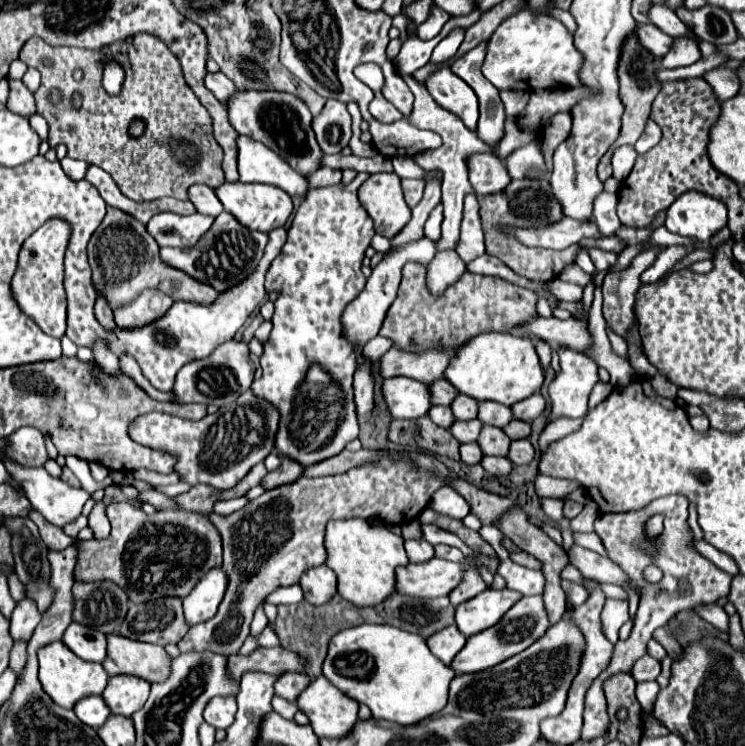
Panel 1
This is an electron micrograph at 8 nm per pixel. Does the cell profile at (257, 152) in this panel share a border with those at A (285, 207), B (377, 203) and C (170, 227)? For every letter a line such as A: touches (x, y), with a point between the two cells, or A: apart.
A: touches (267, 183)
B: apart
C: apart

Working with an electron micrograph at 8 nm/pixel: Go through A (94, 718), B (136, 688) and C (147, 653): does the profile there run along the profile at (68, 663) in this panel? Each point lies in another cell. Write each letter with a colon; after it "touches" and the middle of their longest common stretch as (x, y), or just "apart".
A: touches (86, 697)
B: touches (106, 686)
C: touches (105, 670)

